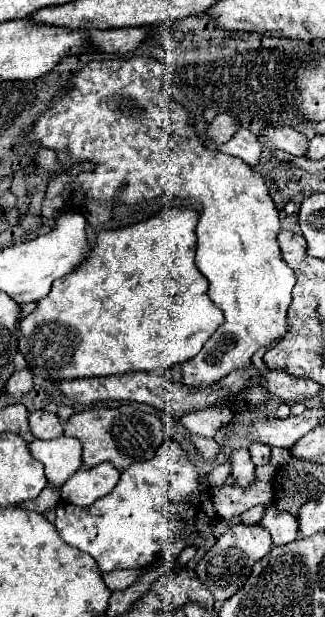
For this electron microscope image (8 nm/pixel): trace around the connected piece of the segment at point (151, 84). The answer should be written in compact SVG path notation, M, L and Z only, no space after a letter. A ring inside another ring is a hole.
M133 57L133 59L117 59L117 61L93 61L89 63L85 69L81 69L77 75L73 75L73 79L69 81L69 85L73 87L73 91L69 95L61 95L57 97L57 101L53 101L53 107L41 115L31 131L31 137L35 141L39 141L43 147L47 149L53 149L53 151L69 151L69 155L75 159L75 161L93 161L95 163L95 171L91 173L81 173L79 177L71 177L71 175L59 175L55 177L49 187L47 187L47 197L55 197L55 195L63 195L67 191L67 187L71 187L71 205L79 205L79 203L87 203L89 199L91 201L123 201L123 203L139 203L143 199L151 199L151 197L159 197L163 193L167 195L173 195L173 197L179 197L179 199L185 199L185 201L191 201L191 203L199 203L201 205L201 219L197 223L197 267L199 271L207 277L209 281L209 297L217 303L219 309L223 309L225 313L225 321L221 323L221 327L213 333L213 337L203 345L203 349L189 361L185 361L181 365L181 383L187 385L187 387L203 387L203 385L215 385L219 383L223 377L227 377L231 371L235 369L245 369L251 365L251 355L261 349L261 347L269 347L273 341L279 341L283 339L287 333L289 333L289 323L287 323L287 307L291 303L291 289L295 285L295 273L293 269L281 259L281 253L279 253L279 243L277 243L277 233L281 229L279 225L279 211L273 203L273 199L269 197L269 191L267 191L267 185L265 185L265 179L261 175L257 175L253 169L249 169L249 165L245 165L245 161L241 159L235 159L235 157L229 157L225 153L219 153L219 151L213 151L213 149L207 149L203 147L203 143L199 141L199 137L195 135L191 123L189 123L189 113L183 109L183 107L173 107L173 103L169 101L169 97L163 93L163 85L165 85L165 67L159 59L151 59L151 57ZM123 167L125 167L125 183L127 187L121 187L123 183Z

